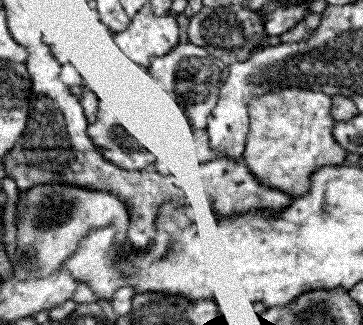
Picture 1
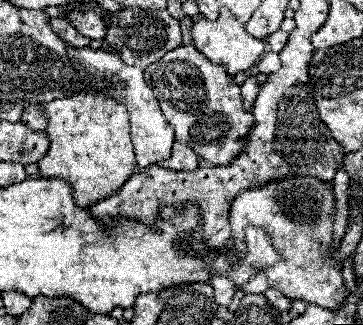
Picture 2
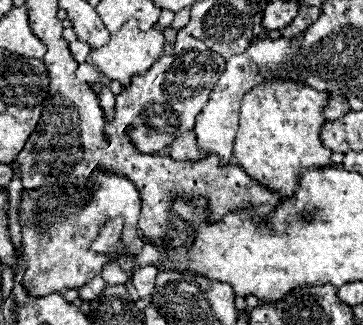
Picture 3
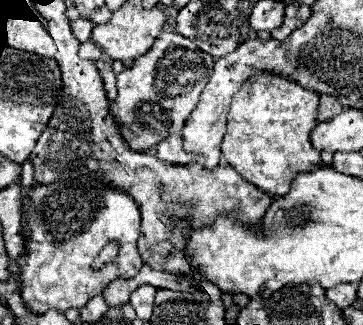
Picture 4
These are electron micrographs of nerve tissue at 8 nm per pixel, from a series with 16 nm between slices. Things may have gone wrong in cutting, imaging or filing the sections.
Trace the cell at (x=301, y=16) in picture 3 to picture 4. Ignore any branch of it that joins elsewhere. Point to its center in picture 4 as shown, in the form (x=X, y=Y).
(x=296, y=14)

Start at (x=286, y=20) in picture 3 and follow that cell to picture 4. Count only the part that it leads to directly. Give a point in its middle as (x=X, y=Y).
(x=267, y=15)

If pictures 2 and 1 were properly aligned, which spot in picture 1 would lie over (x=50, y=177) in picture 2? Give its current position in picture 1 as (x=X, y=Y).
(x=335, y=165)

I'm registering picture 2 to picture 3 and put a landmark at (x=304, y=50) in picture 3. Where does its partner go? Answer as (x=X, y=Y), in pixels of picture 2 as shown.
(x=64, y=60)

